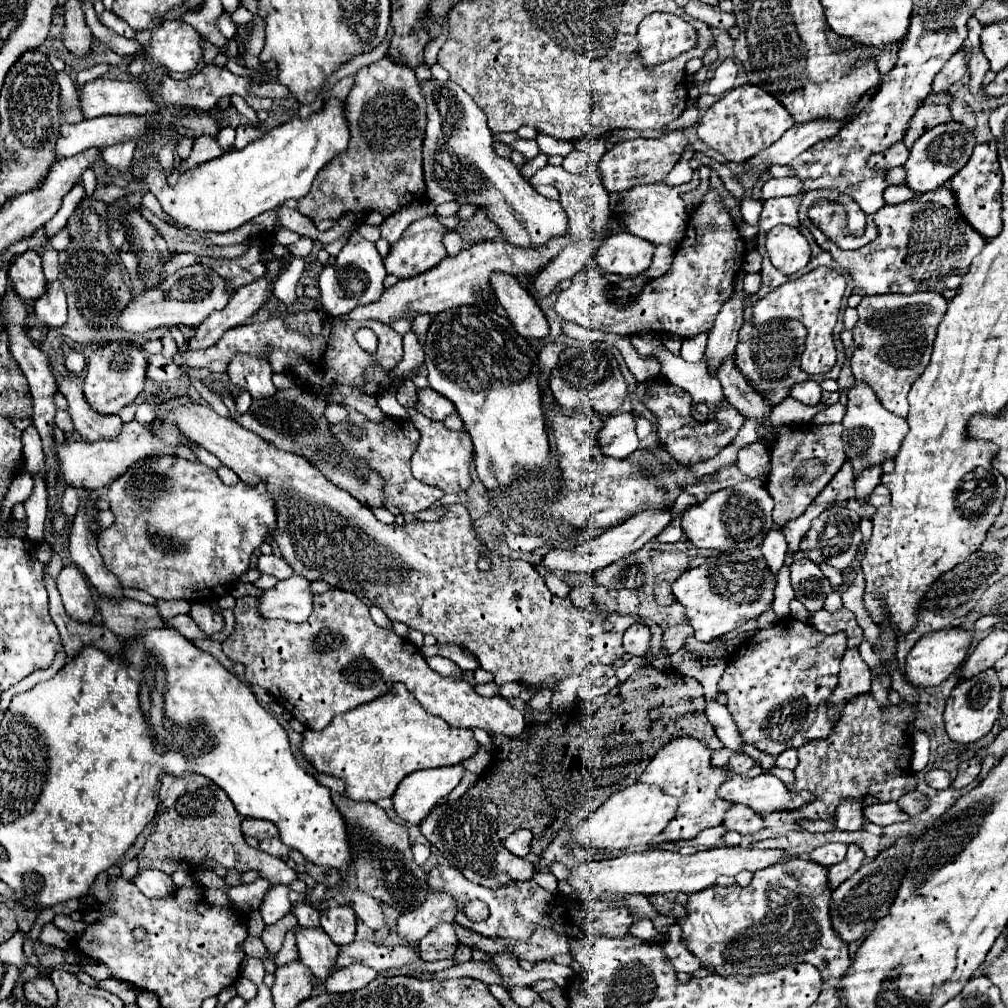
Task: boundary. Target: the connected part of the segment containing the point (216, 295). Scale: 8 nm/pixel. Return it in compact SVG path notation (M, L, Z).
M190 265L166 277L156 289L142 291L136 299L132 299L132 303L128 303L128 307L124 307L124 311L118 315L114 327L120 331L130 331L130 333L144 333L150 329L174 327L174 325L196 327L212 311L222 309L228 303L230 295L232 291L226 289L224 279L216 275L210 267Z

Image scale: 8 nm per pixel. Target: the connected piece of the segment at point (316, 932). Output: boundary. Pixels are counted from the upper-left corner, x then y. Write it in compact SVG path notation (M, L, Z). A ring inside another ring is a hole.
M300 927L300 931L296 933L296 947L300 961L312 969L316 979L320 979L316 987L324 987L326 977L332 973L336 965L336 955L340 953L340 945L332 943L332 939L328 939L322 927L310 927L310 929Z

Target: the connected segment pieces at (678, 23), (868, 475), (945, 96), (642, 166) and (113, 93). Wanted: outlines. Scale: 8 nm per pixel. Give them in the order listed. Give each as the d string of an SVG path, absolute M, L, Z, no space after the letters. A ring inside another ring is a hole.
M652 13L638 27L638 49L644 65L660 65L672 55L692 49L698 39L695 29L672 13Z
M870 467L856 477L856 499L860 505L866 505L866 499L872 495L872 491L878 487L882 475L882 467Z
M942 91L940 95L932 95L932 93L930 93L926 99L922 99L920 105L948 105L952 99L954 99L954 97L952 97L952 93L948 93L948 91Z
M670 131L668 135L662 135L658 139L636 137L636 139L630 139L630 141L616 143L614 149L606 151L602 161L598 163L606 191L610 191L610 193L612 191L624 191L624 189L638 185L638 183L662 181L668 175L668 171L676 165L676 161L680 159L686 141L688 139L682 135L682 131Z
M98 77L78 87L78 103L84 119L102 115L144 115L158 109L150 101L144 83Z

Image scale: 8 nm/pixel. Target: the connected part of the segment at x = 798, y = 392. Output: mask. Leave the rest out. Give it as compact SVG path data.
M808 379L804 383L796 383L796 387L792 387L792 391L790 391L790 397L798 399L806 405L818 405L820 403L820 393L822 393L820 385L816 381Z

